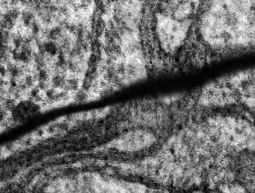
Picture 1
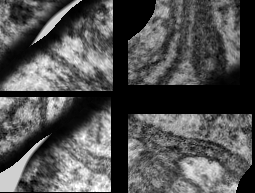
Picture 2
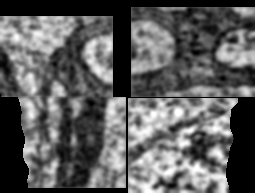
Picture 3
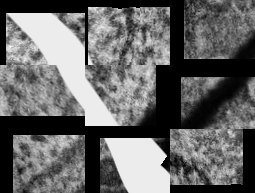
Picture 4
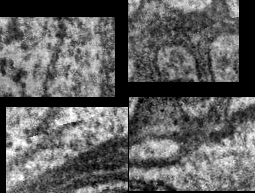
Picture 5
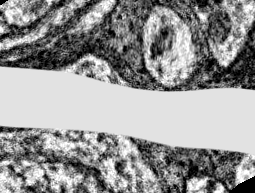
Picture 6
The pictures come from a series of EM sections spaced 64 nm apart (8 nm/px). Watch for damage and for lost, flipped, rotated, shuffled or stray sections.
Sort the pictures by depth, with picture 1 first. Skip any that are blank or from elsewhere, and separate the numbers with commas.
1, 2, 5, 4, 6, 3

